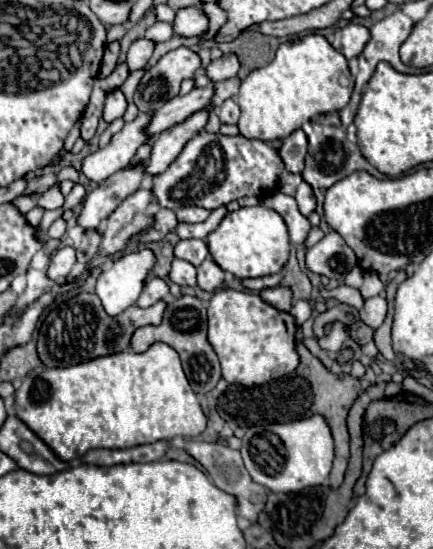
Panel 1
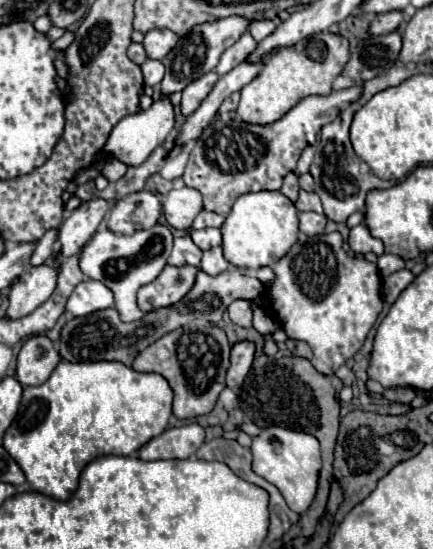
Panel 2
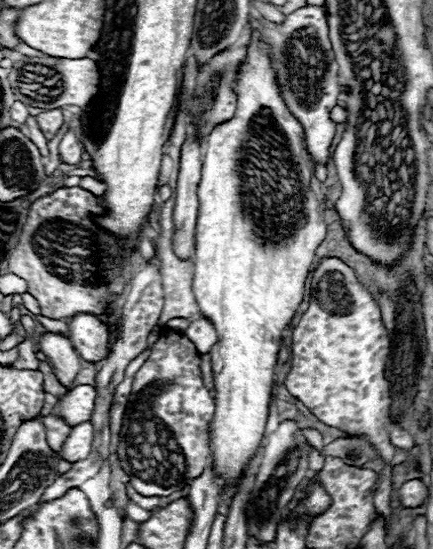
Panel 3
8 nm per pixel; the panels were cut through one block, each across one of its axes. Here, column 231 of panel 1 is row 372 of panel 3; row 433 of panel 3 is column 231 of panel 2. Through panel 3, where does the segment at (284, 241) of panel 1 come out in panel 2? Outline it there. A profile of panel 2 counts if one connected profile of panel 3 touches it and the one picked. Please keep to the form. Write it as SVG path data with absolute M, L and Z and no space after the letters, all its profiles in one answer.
M282 192L242 194L222 224L224 258L238 268L256 270L276 264L298 242L298 212Z

